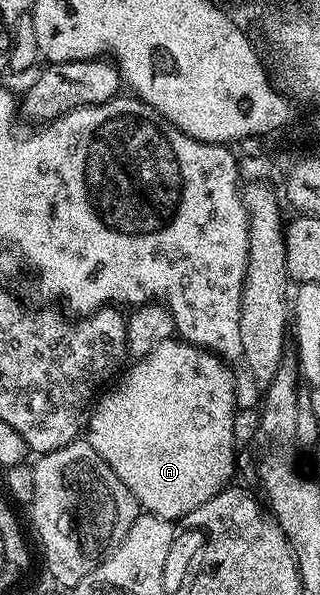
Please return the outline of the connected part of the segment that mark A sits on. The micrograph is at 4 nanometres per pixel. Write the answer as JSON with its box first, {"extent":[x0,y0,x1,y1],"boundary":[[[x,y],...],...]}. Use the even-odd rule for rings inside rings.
{"extent":[87,337,239,520],"boundary":[[[176,337],[161,342],[147,357],[132,364],[118,386],[110,385],[96,399],[87,419],[87,441],[107,460],[115,476],[127,484],[142,511],[170,520],[188,519],[195,508],[230,485],[235,449],[233,415],[239,407],[233,374],[217,355]]]}

